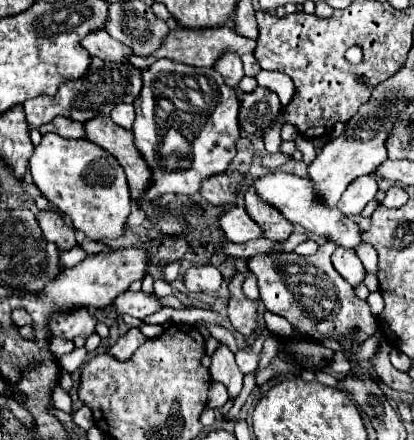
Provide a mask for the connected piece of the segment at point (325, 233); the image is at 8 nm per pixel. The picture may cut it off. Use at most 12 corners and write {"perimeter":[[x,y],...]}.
{"perimeter":[[285,172],[257,176],[261,202],[309,234],[357,248],[361,232],[337,208],[309,200],[313,184]]}

